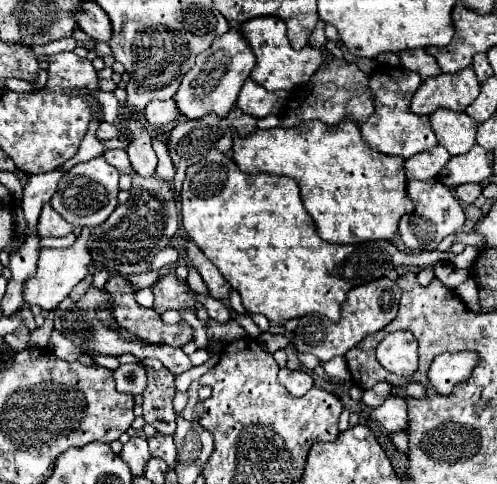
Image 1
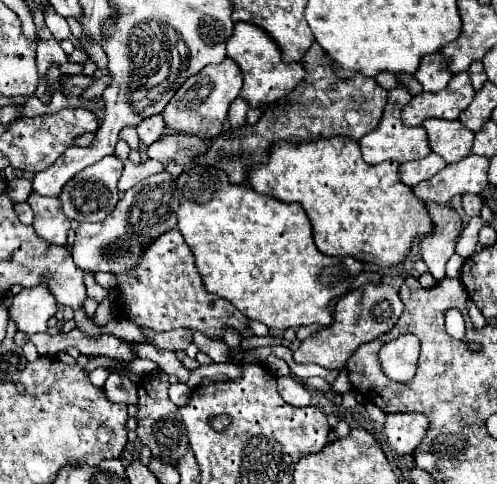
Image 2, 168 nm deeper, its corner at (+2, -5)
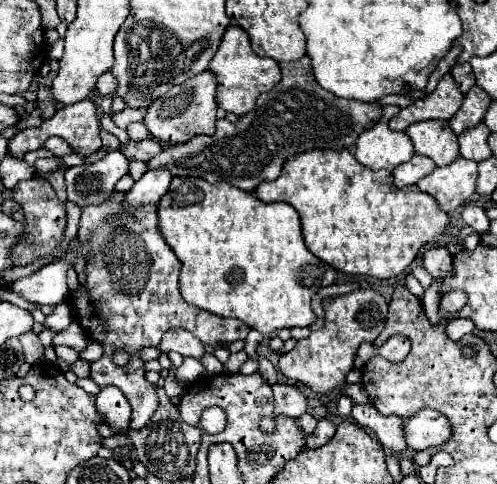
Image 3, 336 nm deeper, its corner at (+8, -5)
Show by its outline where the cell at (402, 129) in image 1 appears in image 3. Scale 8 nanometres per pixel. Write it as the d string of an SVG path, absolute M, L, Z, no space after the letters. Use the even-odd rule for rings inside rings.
M388 105L382 109L380 121L364 131L354 147L356 159L368 167L368 169L388 169L392 171L396 165L406 163L414 157L412 141L406 131L392 131L388 127L390 117L394 117L400 111L396 105Z

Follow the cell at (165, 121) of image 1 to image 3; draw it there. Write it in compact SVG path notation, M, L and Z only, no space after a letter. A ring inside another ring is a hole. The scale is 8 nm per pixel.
M132 123L128 125L128 135L132 141L142 141L142 139L148 139L148 127L144 123Z

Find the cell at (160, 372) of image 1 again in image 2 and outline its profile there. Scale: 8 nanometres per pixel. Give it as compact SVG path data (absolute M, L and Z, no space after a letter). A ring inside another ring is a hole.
M148 373L140 379L138 383L138 427L136 427L136 435L138 439L150 447L152 457L162 459L170 465L178 465L178 461L186 455L188 451L188 433L186 427L182 423L182 419L178 417L178 407L168 399L168 375L166 373Z

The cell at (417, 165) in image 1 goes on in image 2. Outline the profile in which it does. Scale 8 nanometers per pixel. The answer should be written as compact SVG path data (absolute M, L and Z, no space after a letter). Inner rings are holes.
M430 153L422 159L416 159L416 161L408 161L408 163L402 163L398 173L400 173L400 181L408 187L414 187L426 179L430 179L432 175L436 175L438 171L442 171L442 167L446 165L446 161L442 157L438 157L436 153Z

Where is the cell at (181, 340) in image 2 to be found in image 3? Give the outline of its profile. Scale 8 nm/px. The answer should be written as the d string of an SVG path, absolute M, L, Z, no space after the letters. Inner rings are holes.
M172 329L172 331L164 333L158 349L164 351L164 353L176 351L180 355L188 355L188 357L194 357L194 359L200 359L206 353L204 343L184 329Z

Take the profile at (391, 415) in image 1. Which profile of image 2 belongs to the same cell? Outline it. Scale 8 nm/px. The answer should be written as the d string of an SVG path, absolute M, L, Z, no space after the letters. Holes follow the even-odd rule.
M394 413L384 423L390 447L398 455L410 455L430 429L430 419L422 413Z

